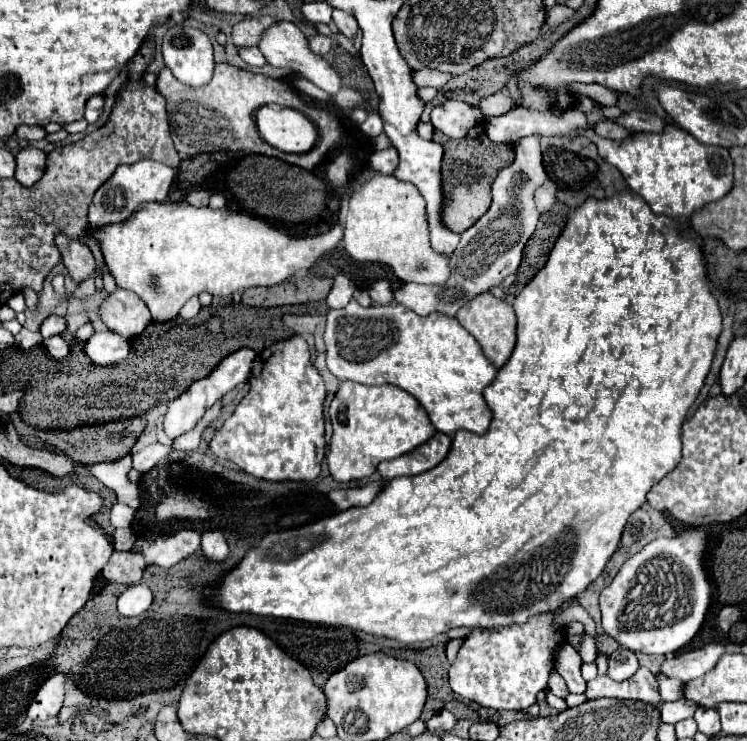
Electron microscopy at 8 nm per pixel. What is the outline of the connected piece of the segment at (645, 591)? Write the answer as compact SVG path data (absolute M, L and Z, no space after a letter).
M685 529L673 539L655 539L645 545L637 555L633 555L615 575L611 585L601 591L603 633L617 641L621 647L649 657L675 653L677 649L687 645L699 631L713 597L713 587L709 587L709 579L705 579L705 569L701 567L701 555L705 555L707 541L709 533L703 533L699 529Z

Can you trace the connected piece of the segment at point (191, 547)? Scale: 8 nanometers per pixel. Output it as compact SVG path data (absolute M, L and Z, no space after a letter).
M179 531L155 540L140 539L131 553L143 555L147 565L159 565L163 569L171 569L179 561L187 559L201 547L201 534L197 531Z

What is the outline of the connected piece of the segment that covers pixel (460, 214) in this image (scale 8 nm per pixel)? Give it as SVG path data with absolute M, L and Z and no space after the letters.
M477 125L475 129L471 129L471 133L461 141L453 141L453 139L445 137L441 131L435 131L433 139L437 143L441 143L445 149L445 157L443 157L445 225L451 231L463 233L491 207L491 185L493 185L497 173L513 161L513 155L515 155L513 145L511 143L493 143L487 137L483 125Z

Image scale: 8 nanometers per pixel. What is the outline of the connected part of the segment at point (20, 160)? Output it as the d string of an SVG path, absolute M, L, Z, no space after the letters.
M25 147L17 153L17 171L15 179L23 187L33 187L45 169L45 153L35 149L35 147Z

